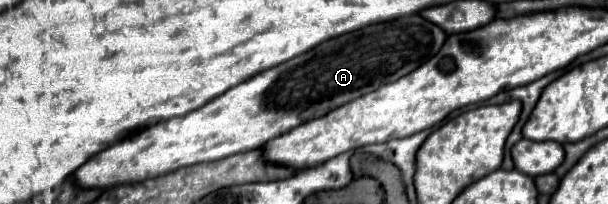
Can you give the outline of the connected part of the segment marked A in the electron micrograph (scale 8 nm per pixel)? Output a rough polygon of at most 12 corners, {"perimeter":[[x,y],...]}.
{"perimeter":[[448,34],[338,36],[76,170],[132,184],[262,148],[410,74]]}

